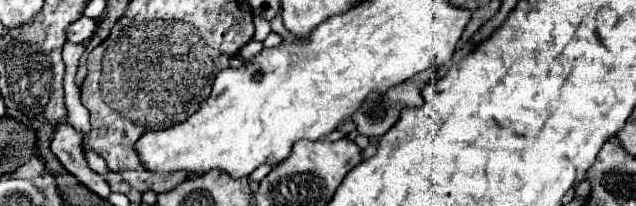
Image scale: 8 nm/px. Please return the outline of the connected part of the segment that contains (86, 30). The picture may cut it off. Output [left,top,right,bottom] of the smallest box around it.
[67,16,99,42]

